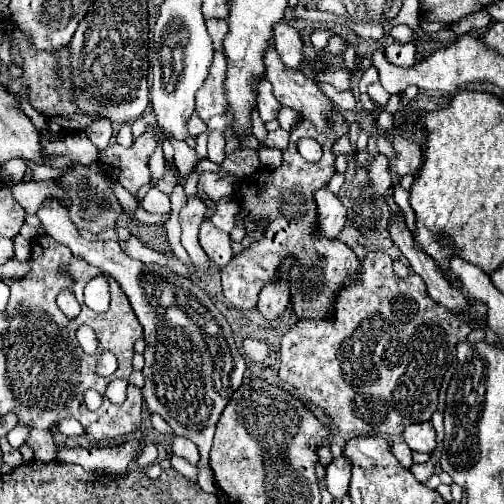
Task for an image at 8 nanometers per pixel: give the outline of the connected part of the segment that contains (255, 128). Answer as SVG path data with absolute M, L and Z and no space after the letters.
M251 111L251 133L259 141L265 141L265 137L267 137L267 129L265 129L265 125L263 125L263 121L261 121L261 117L259 117L257 111Z

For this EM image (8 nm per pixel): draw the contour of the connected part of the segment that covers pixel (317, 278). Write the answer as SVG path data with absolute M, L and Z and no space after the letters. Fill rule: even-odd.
M335 109L331 117L331 133L317 133L317 129L311 129L311 121L301 117L295 127L291 129L291 139L293 141L285 151L283 151L283 163L277 169L259 169L255 171L255 177L247 177L241 181L237 187L237 199L239 199L239 215L237 223L245 227L245 233L253 229L253 225L261 219L267 221L261 239L253 241L249 249L243 249L239 255L233 257L233 261L221 269L221 281L223 281L223 295L225 299L239 309L253 309L257 305L259 293L263 285L267 285L275 273L279 263L283 261L285 255L293 255L297 259L297 267L293 267L293 309L299 319L325 319L331 311L331 305L343 289L349 279L355 277L359 271L359 259L355 253L339 239L325 239L315 233L315 191L325 187L329 179L335 175L335 155L333 155L333 145L347 135L349 123L347 119ZM301 137L313 137L321 143L323 147L323 157L317 163L305 161L295 147L295 141Z

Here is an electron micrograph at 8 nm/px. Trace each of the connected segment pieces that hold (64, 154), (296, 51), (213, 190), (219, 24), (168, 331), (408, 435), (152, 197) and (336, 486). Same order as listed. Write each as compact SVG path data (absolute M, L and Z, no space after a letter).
M85 131L69 133L63 141L43 141L47 157L51 157L49 167L71 167L75 163L91 165L99 161L99 149L89 141Z
M281 21L273 27L273 41L275 41L275 49L281 57L281 61L293 69L293 71L299 71L299 65L303 63L303 55L301 55L301 37L297 33L297 29L293 29L289 23Z
M201 173L197 185L207 195L207 199L213 201L215 205L223 197L229 197L233 193L233 183L225 183L219 173Z
M211 19L207 21L207 31L213 39L213 45L215 45L215 51L221 51L223 53L223 37L227 35L227 19Z
M47 199L39 207L37 217L47 235L67 245L73 255L83 257L89 265L115 277L123 287L145 331L145 403L151 413L159 413L171 425L175 435L183 435L199 447L201 459L197 463L197 483L203 491L215 493L217 485L213 481L213 471L209 469L213 433L219 415L231 399L235 385L241 385L245 373L245 359L235 345L227 319L213 299L191 279L179 277L167 267L155 263L147 265L127 257L117 241L85 241L59 199Z
M415 423L415 425L405 427L403 431L405 443L417 453L433 453L437 445L435 437L437 433L433 429L433 423Z
M157 187L149 189L149 193L145 195L145 199L141 201L141 207L147 209L149 213L159 213L159 215L165 215L171 211L171 203L169 203L169 197L165 193L161 193Z
M345 455L335 457L331 461L331 465L327 467L327 475L325 475L325 483L327 489L331 491L331 495L335 499L343 499L343 495L349 489L349 479L351 479L351 463Z

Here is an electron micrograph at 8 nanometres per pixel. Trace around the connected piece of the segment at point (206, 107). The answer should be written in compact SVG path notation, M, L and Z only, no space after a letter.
M215 53L215 61L209 69L209 77L203 87L197 91L197 115L207 123L215 115L223 115L227 111L227 97L223 95L227 61L221 53Z

